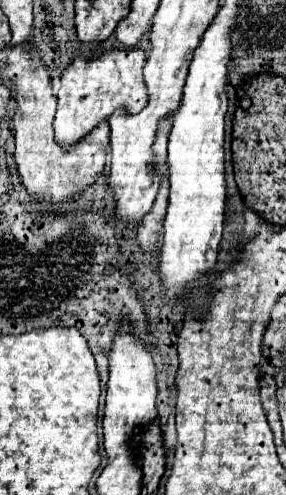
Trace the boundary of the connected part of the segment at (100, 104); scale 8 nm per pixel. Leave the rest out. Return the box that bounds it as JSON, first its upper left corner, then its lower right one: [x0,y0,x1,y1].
[53,49,147,149]

